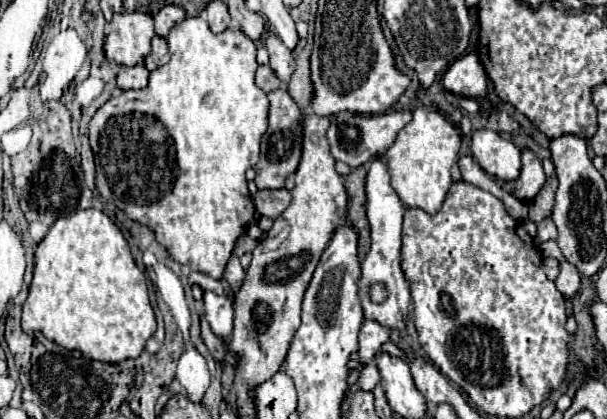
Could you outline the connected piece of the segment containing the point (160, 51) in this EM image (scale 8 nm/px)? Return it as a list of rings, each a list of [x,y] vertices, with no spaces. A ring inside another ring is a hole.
[[[154,36],[152,38],[152,52],[146,56],[146,68],[148,70],[156,70],[160,66],[164,66],[166,62],[170,60],[170,54],[168,54],[168,46],[166,46],[166,40],[160,38],[160,36]]]

